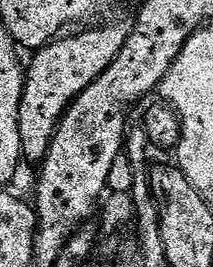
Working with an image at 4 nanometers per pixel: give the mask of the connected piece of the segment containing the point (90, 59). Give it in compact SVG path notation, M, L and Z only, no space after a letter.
M101 25L98 29L85 27L74 37L70 35L54 39L32 54L33 62L28 62L25 69L25 90L19 103L19 139L21 140L21 155L26 162L40 163L45 160L51 147L51 139L55 135L61 116L68 111L73 100L99 75L115 63L119 51L123 51L123 43L127 43L129 29L121 25Z

